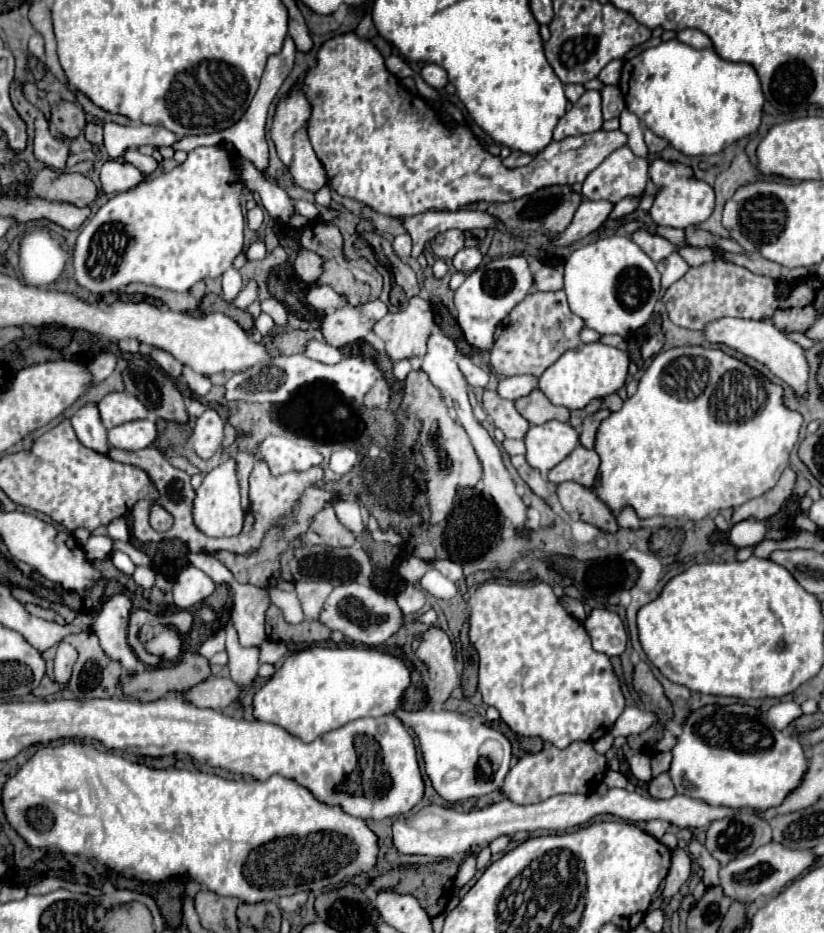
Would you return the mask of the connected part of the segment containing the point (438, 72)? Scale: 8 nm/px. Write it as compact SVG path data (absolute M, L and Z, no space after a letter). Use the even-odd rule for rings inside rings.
M425 65L425 67L421 69L421 77L423 77L423 81L425 81L429 87L433 87L433 89L437 89L437 91L441 91L441 89L447 85L447 73L445 73L445 69L439 67L439 65Z

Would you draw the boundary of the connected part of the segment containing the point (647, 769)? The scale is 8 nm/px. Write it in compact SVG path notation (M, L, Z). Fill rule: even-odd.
M637 753L629 759L631 774L637 780L649 783L652 779L651 758L643 753Z

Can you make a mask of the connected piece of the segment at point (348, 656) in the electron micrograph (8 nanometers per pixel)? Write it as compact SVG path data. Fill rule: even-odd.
M311 647L289 655L277 673L255 693L253 715L259 721L287 729L303 741L313 741L349 721L395 713L401 709L409 685L411 669L403 657L361 647Z

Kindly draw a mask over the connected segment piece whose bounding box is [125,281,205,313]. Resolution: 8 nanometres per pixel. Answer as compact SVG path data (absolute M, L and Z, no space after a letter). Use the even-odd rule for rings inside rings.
M199 281L195 287L191 287L185 293L163 291L159 287L149 287L149 285L141 285L141 283L127 285L125 291L127 293L141 293L141 295L147 295L147 297L155 297L155 299L163 301L171 311L187 313L187 311L193 311L193 309L197 309L201 305L201 299L205 297L205 283Z

